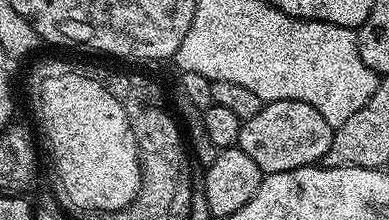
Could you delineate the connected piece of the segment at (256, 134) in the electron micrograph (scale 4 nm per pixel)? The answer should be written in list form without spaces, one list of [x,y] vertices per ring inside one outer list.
[[[274,101],[265,103],[255,117],[243,120],[240,125],[240,151],[254,160],[254,165],[265,175],[286,173],[290,169],[319,164],[330,149],[334,129],[306,101]]]

